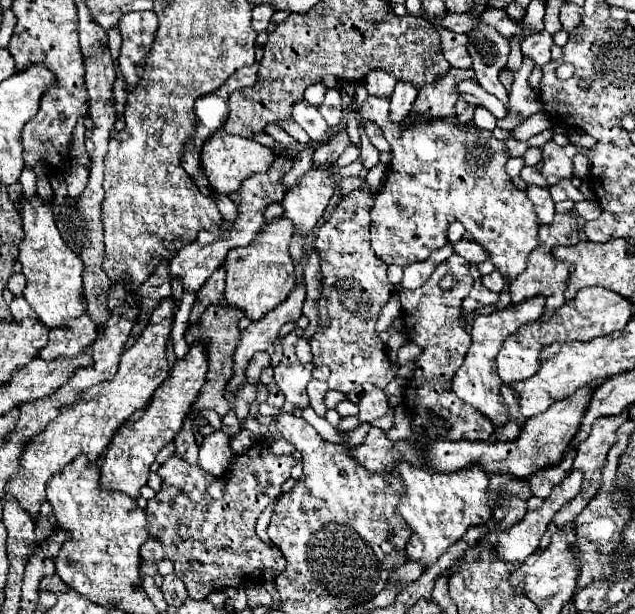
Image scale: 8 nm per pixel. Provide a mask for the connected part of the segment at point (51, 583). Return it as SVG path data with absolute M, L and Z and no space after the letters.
M51 575L51 577L41 579L41 591L61 593L61 591L65 591L65 589L67 589L67 585L65 585L61 579L57 579L57 575Z

